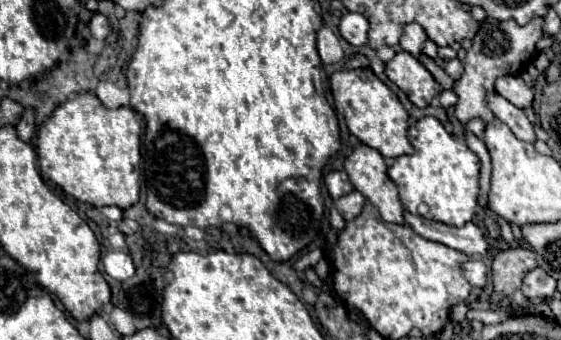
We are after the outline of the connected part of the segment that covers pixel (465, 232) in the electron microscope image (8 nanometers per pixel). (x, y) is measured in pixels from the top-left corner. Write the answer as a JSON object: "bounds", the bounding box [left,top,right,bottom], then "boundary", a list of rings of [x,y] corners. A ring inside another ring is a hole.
{"bounds":[404,213,488,255],"boundary":[[[404,213],[406,223],[424,239],[442,243],[446,247],[452,247],[456,251],[462,251],[466,255],[484,255],[488,249],[488,241],[482,233],[482,229],[478,225],[474,225],[472,221],[466,223],[464,227],[452,227],[446,223],[438,223],[438,221],[428,221],[422,219],[420,215],[412,215],[412,213]]]}

